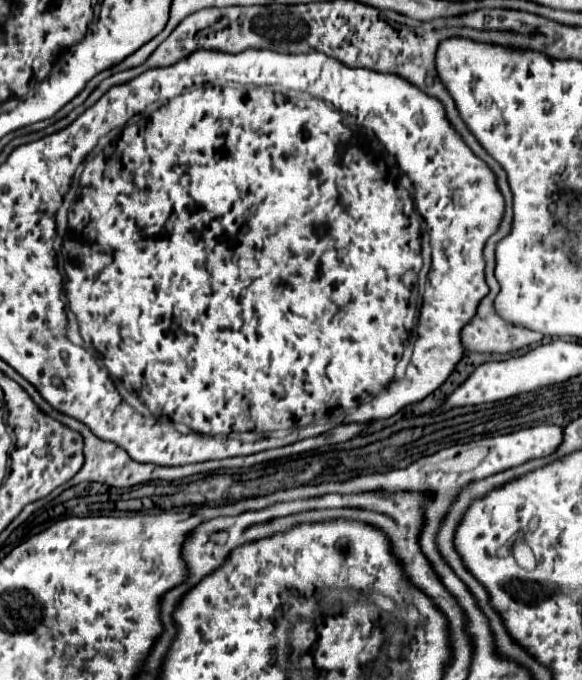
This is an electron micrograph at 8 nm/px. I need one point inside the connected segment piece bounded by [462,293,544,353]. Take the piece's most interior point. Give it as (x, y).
(488, 333)

